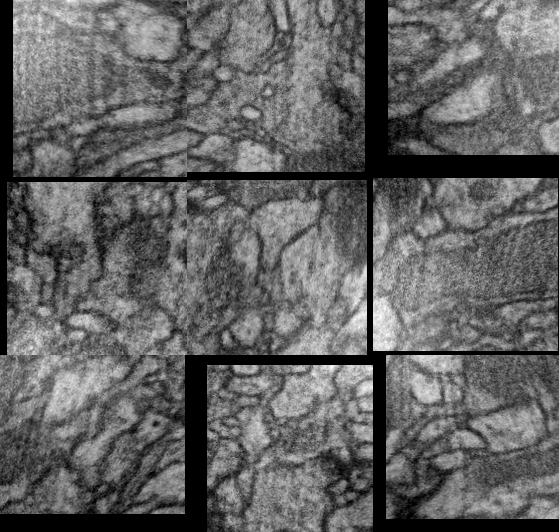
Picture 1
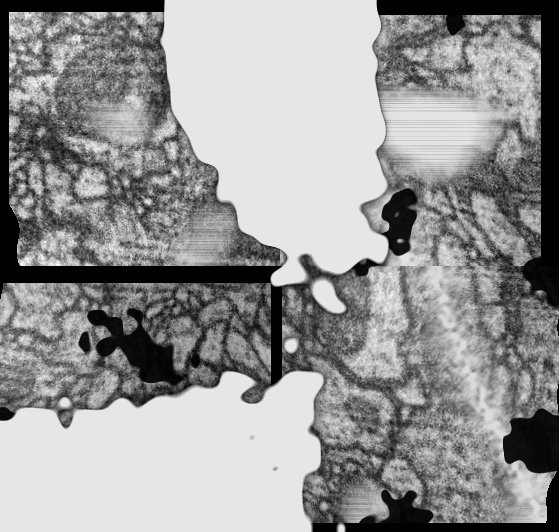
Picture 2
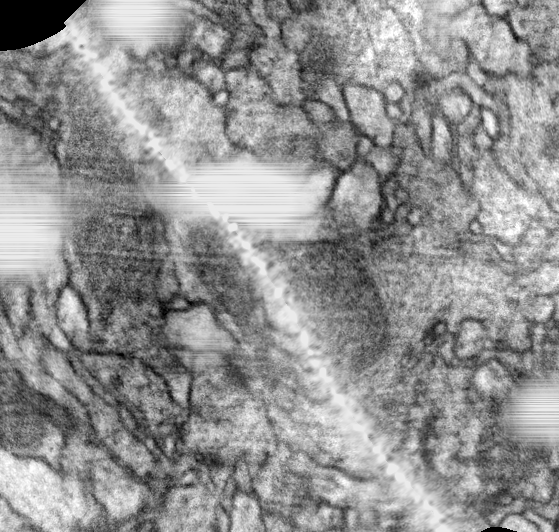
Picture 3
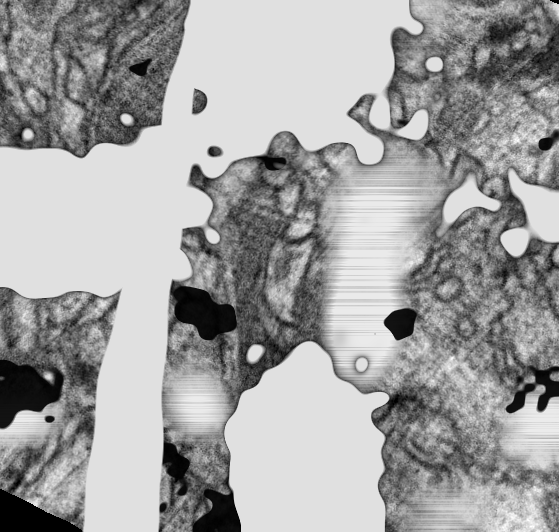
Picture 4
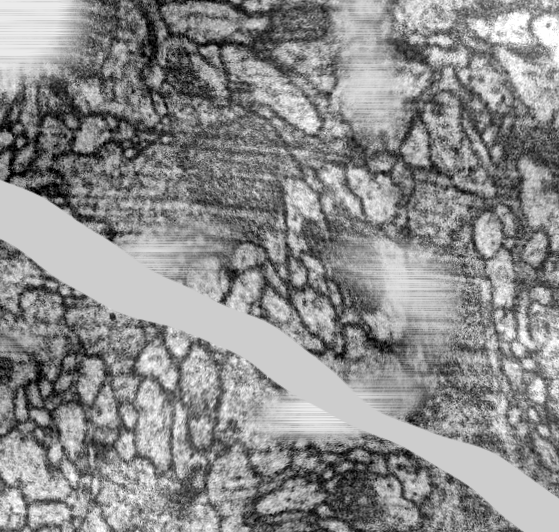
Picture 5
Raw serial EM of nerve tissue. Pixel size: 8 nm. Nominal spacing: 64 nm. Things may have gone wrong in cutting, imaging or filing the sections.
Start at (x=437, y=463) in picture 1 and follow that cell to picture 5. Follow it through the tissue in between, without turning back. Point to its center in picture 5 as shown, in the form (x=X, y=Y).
(x=336, y=298)

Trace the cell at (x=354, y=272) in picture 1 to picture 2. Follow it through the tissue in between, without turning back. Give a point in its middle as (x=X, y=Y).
(x=238, y=349)

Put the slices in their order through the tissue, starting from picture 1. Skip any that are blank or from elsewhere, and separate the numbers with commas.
1, 4, 3, 5, 2

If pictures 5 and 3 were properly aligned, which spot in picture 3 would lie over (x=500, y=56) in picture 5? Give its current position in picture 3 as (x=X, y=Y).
(x=128, y=477)

